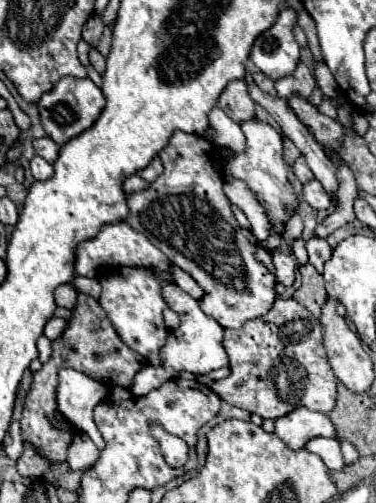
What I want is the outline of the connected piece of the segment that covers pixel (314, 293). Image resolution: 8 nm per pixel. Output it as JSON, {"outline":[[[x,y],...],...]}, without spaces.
{"outline":[[[309,263],[299,265],[299,273],[301,273],[301,287],[295,291],[293,299],[299,301],[301,305],[305,305],[315,317],[319,317],[321,305],[325,301],[325,283],[323,283],[323,277]]]}

